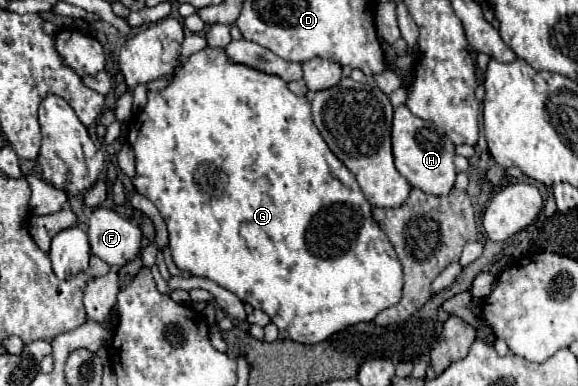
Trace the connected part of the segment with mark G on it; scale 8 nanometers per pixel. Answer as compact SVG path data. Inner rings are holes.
M205 47L199 53L193 53L187 61L179 61L165 89L149 93L147 105L133 119L127 143L135 153L135 191L155 203L155 207L163 215L169 229L169 247L175 265L183 271L189 271L191 275L215 281L219 287L235 293L243 303L251 303L255 309L265 311L279 327L281 337L297 343L321 343L349 325L373 321L379 311L395 305L401 299L403 269L391 241L373 221L371 205L363 197L353 174L333 155L317 127L313 125L307 99L291 93L287 83L283 83L283 79L279 79L277 75L263 75L263 71L243 67L243 63L231 63L227 55L223 55L221 47Z

